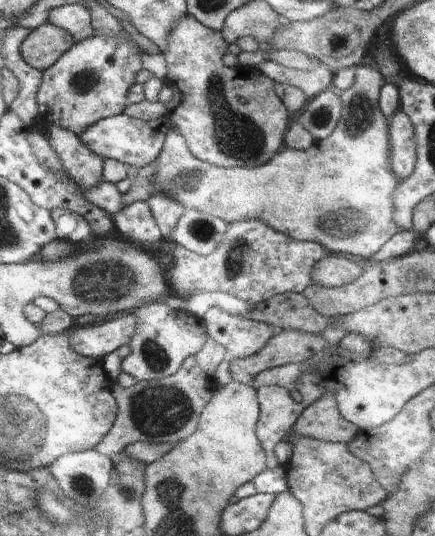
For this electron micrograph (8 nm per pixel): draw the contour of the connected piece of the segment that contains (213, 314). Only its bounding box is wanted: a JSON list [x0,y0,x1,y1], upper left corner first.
[204,307,274,357]

